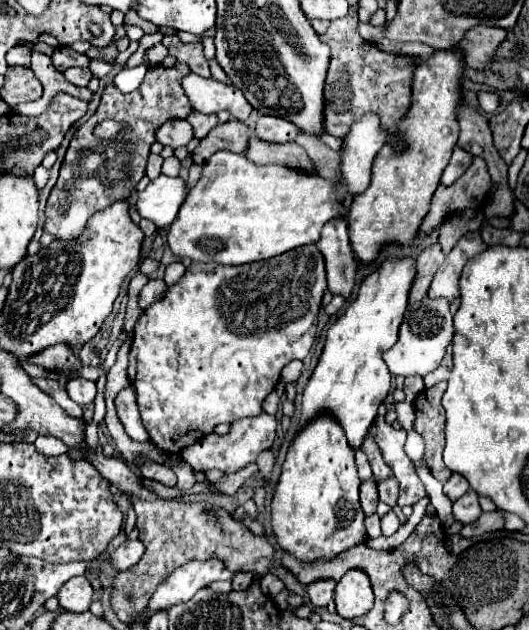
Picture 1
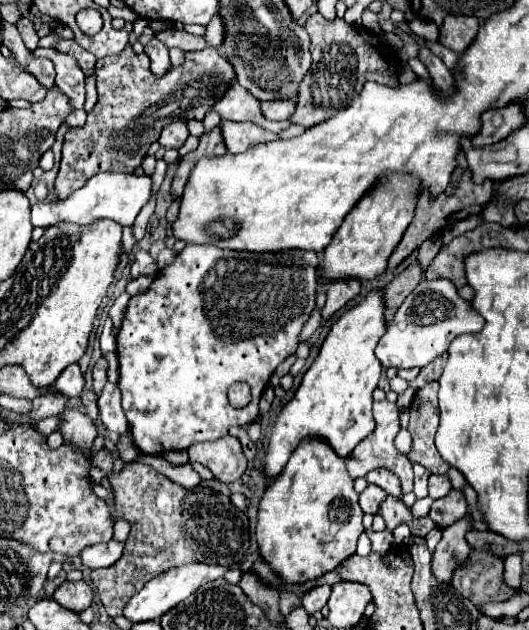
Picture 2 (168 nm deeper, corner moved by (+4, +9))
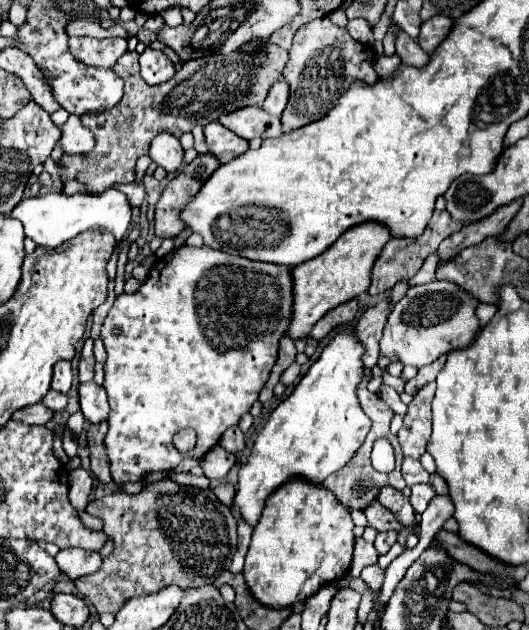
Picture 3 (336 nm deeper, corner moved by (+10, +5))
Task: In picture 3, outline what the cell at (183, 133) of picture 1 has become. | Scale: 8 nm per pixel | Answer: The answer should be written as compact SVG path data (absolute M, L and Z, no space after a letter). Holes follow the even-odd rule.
M163 132L153 138L149 156L153 162L163 166L167 172L177 172L183 164L183 148L179 138L169 132Z

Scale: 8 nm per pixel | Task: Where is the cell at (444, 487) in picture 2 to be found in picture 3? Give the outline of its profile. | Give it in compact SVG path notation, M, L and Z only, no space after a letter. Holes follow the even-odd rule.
M415 484L411 488L411 506L415 508L415 512L421 514L421 512L425 512L425 508L433 496L435 496L435 490L431 484Z

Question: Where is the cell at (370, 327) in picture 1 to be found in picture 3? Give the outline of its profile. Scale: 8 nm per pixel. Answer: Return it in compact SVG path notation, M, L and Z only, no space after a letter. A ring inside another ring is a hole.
M355 330L339 332L323 348L319 360L307 370L293 394L271 412L247 462L239 470L239 484L233 502L239 516L251 526L257 524L265 498L275 488L295 476L323 482L331 472L343 468L363 444L371 430L371 420L357 400L357 386L365 378L363 354L365 348Z

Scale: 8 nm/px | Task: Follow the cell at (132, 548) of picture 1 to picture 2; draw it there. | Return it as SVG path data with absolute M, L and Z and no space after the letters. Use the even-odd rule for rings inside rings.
M107 542L107 544L93 544L91 548L83 548L83 552L79 554L81 564L85 568L107 568L113 566L123 554L123 542Z

